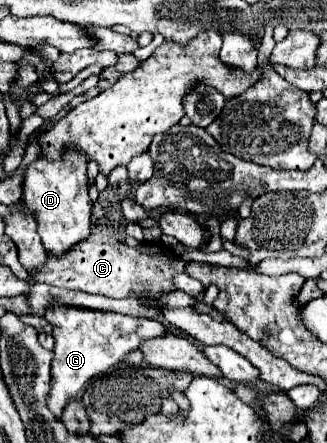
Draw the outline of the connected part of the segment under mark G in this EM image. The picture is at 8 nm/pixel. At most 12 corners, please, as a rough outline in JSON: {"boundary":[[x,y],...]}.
{"boundary":[[50,302],[56,340],[48,408],[62,416],[90,378],[144,340],[158,320]]}

